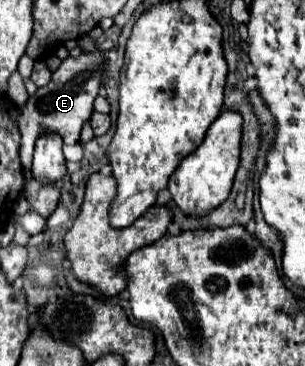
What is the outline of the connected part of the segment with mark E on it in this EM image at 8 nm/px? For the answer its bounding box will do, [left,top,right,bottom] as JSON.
[17,53,105,169]

